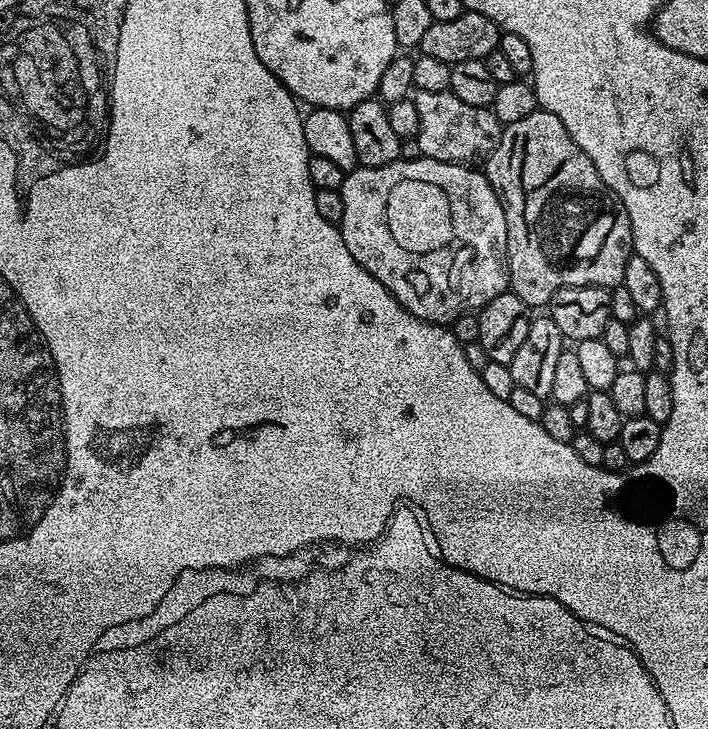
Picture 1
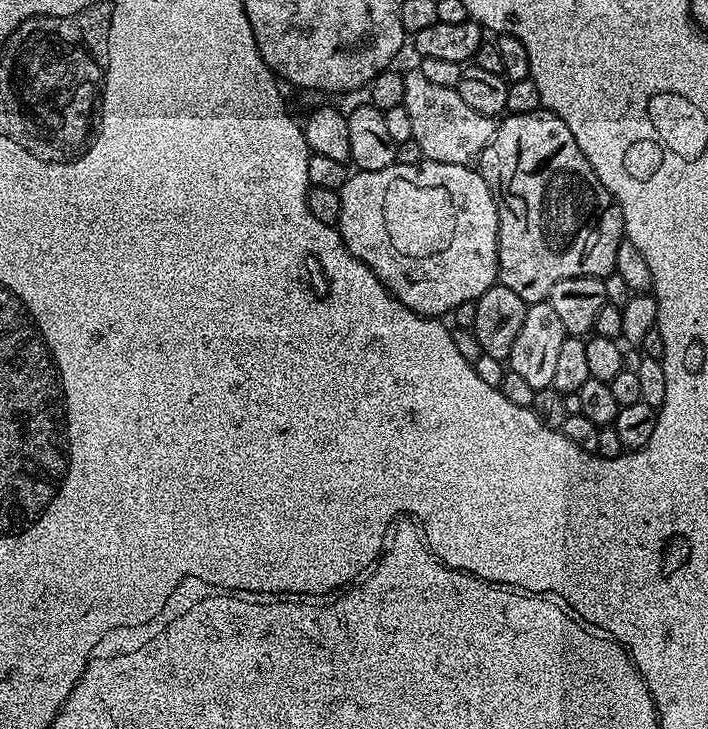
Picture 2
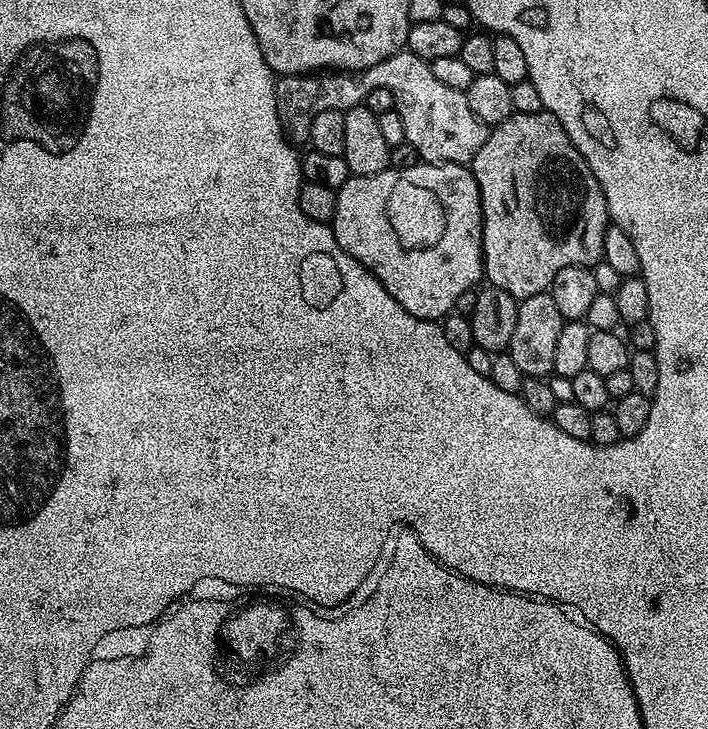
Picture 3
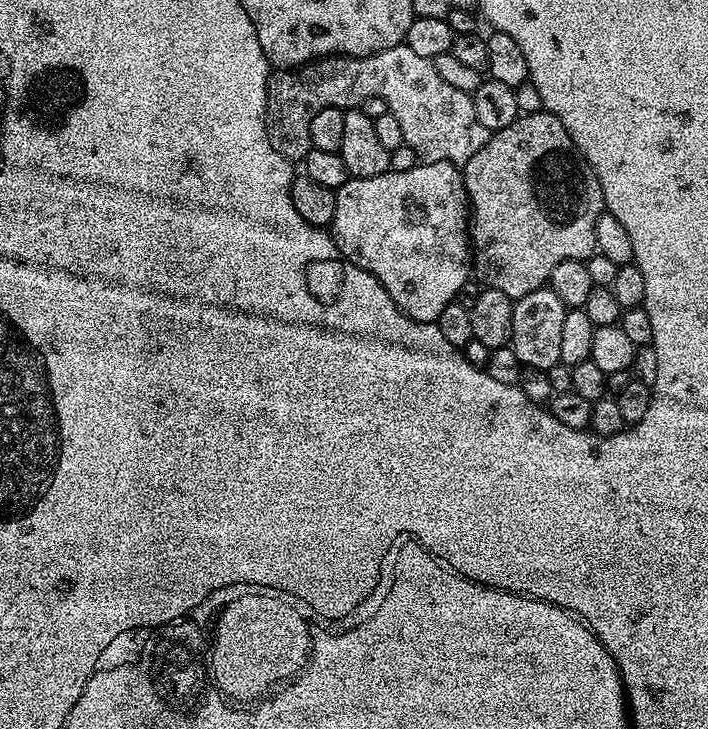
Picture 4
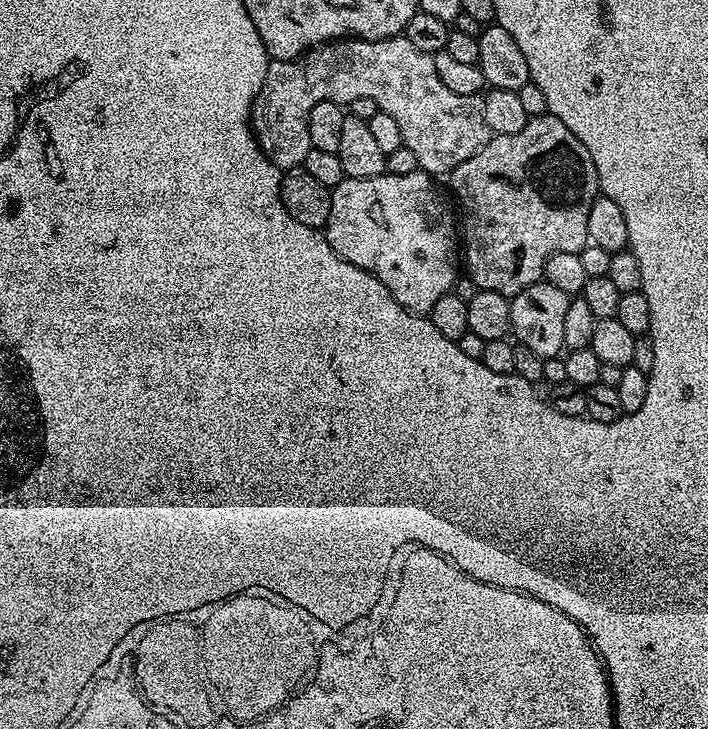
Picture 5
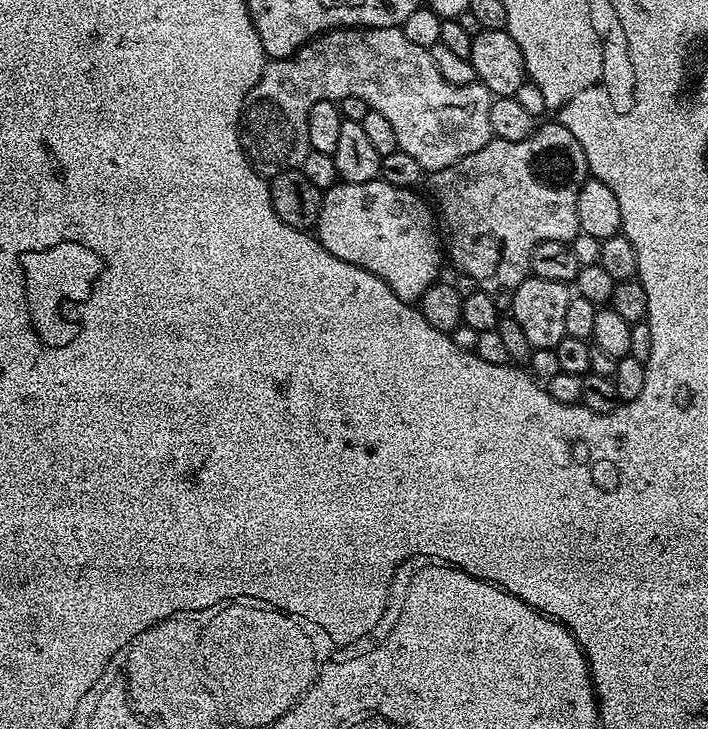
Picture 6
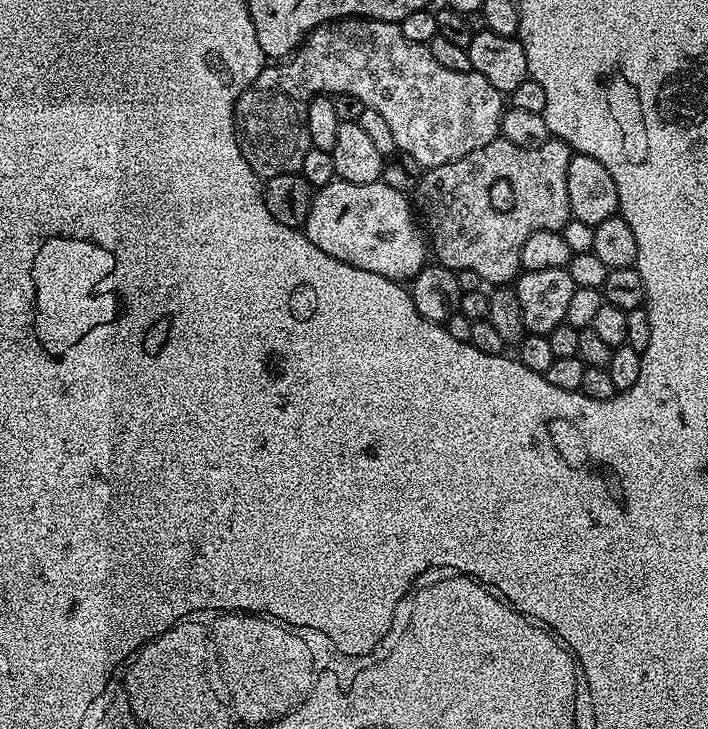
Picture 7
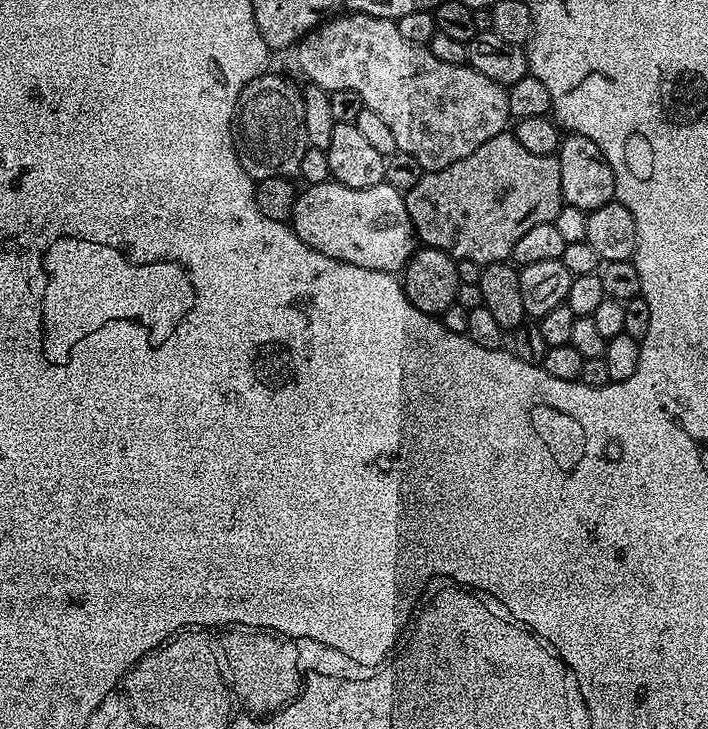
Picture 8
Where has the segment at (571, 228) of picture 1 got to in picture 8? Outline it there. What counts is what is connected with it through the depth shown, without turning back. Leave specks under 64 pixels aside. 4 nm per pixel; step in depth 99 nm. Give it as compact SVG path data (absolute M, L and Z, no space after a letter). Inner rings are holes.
M508 130L498 133L494 138L490 138L490 142L482 142L482 146L478 146L478 150L474 150L474 154L466 154L466 158L458 158L458 162L450 162L450 166L446 166L442 170L424 172L418 184L404 193L404 205L410 214L412 230L416 233L421 245L442 250L455 261L469 260L470 262L478 262L482 266L507 261L514 250L514 242L518 242L518 238L522 238L522 234L529 232L533 226L553 223L563 204L562 174L560 173L559 159L556 156L530 154L530 150L523 148L522 142L518 142L515 135Z

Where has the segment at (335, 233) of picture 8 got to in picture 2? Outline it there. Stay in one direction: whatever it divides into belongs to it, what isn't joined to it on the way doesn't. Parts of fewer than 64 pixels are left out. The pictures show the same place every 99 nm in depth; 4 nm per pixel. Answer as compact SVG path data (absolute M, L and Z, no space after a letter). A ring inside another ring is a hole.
M423 160L418 165L404 166L391 164L386 166L386 170L377 172L353 171L349 175L347 182L343 184L340 194L340 222L338 231L340 237L344 239L344 244L348 248L348 253L354 258L361 260L368 269L376 275L382 284L388 288L389 292L401 300L412 312L417 312L420 316L429 318L444 318L453 308L463 304L471 304L486 290L490 290L492 285L498 280L498 210L492 197L490 186L480 176L475 167L467 164L443 164L433 160Z

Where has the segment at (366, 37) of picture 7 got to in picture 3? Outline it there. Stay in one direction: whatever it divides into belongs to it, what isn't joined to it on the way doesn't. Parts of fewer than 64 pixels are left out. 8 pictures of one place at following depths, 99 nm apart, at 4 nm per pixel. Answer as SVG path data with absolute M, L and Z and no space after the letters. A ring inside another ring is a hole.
M401 50L390 58L370 66L368 76L373 76L375 87L385 88L394 94L395 112L402 118L406 141L414 146L421 161L430 164L471 165L474 154L482 150L490 128L470 110L467 95L434 78L431 63L418 58L413 52ZM317 70L299 76L280 76L276 81L276 109L284 135L293 145L303 145L310 134L310 122L314 122L322 110L345 113L350 108L363 105L366 100L364 78L343 70Z

